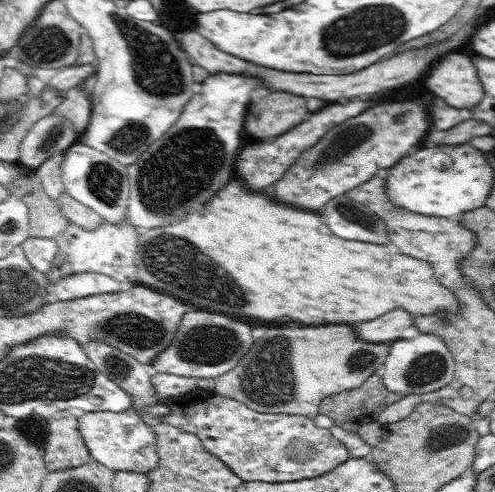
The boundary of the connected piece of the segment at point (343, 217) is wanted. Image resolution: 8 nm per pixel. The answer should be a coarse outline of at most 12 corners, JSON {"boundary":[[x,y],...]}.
{"boundary":[[345,195],[319,214],[335,236],[391,245],[373,210]]}

